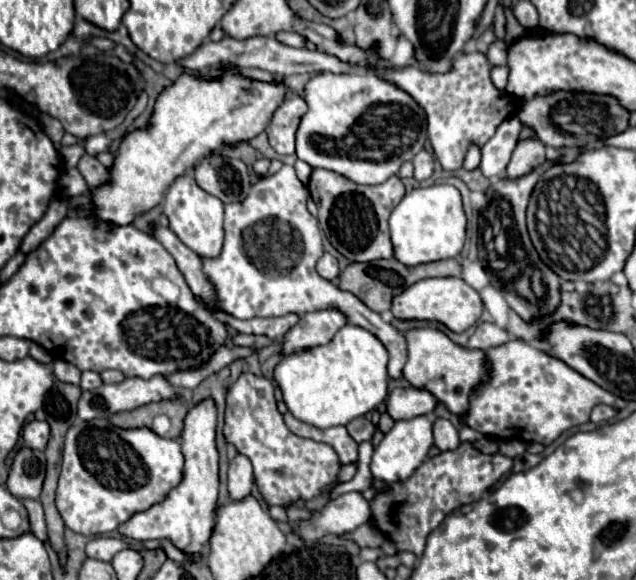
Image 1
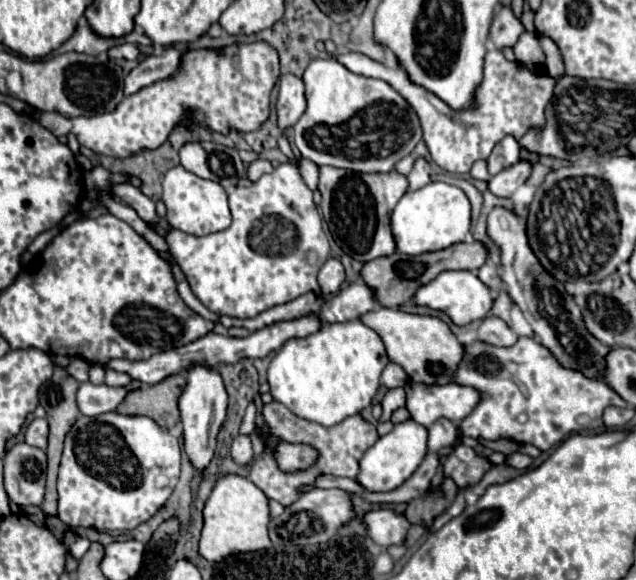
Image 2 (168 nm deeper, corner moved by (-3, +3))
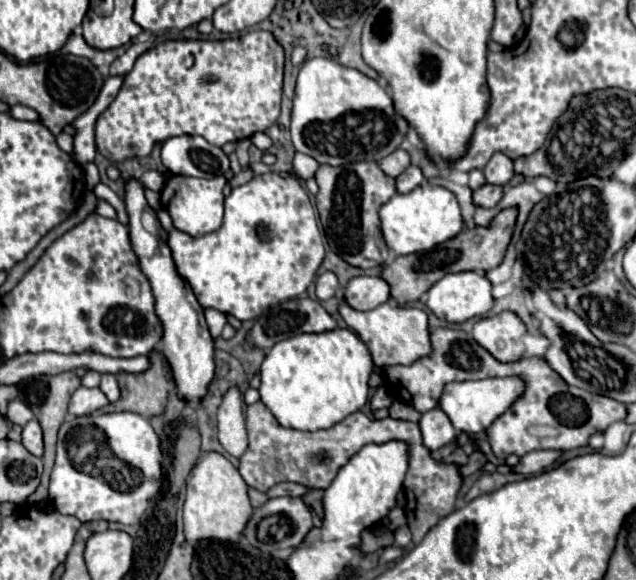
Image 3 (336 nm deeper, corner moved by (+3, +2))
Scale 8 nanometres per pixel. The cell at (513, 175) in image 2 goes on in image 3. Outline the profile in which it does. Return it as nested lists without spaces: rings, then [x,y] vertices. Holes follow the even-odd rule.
[[[484,184],[482,188],[478,188],[474,192],[474,204],[476,206],[484,206],[484,208],[492,208],[500,202],[500,198],[504,196],[502,186],[492,186],[492,184]]]

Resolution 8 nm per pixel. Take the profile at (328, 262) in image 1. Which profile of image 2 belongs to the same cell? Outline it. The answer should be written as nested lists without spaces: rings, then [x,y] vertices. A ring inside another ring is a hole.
[[[328,259],[320,273],[318,273],[318,283],[320,283],[320,291],[324,297],[330,297],[334,293],[340,291],[342,283],[344,283],[344,267],[338,259]]]

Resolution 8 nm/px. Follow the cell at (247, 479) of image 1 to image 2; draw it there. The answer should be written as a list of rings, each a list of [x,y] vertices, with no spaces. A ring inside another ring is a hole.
[[[236,435],[234,441],[232,441],[230,453],[232,453],[234,461],[238,461],[238,463],[242,463],[242,465],[250,465],[252,459],[254,459],[250,437],[248,437],[248,435]]]

